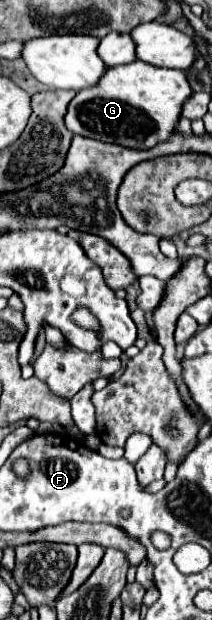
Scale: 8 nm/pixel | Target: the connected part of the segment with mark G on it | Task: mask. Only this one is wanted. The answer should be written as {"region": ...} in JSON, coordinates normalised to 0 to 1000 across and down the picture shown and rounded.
{"region":[[[675,98],[552,105],[495,115],[476,137],[373,147],[344,156],[307,185],[307,202],[335,215],[458,227],[608,240],[722,240],[807,221],[844,198],[863,166],[901,156],[901,150],[910,144],[892,127],[854,111],[759,111]]]}

